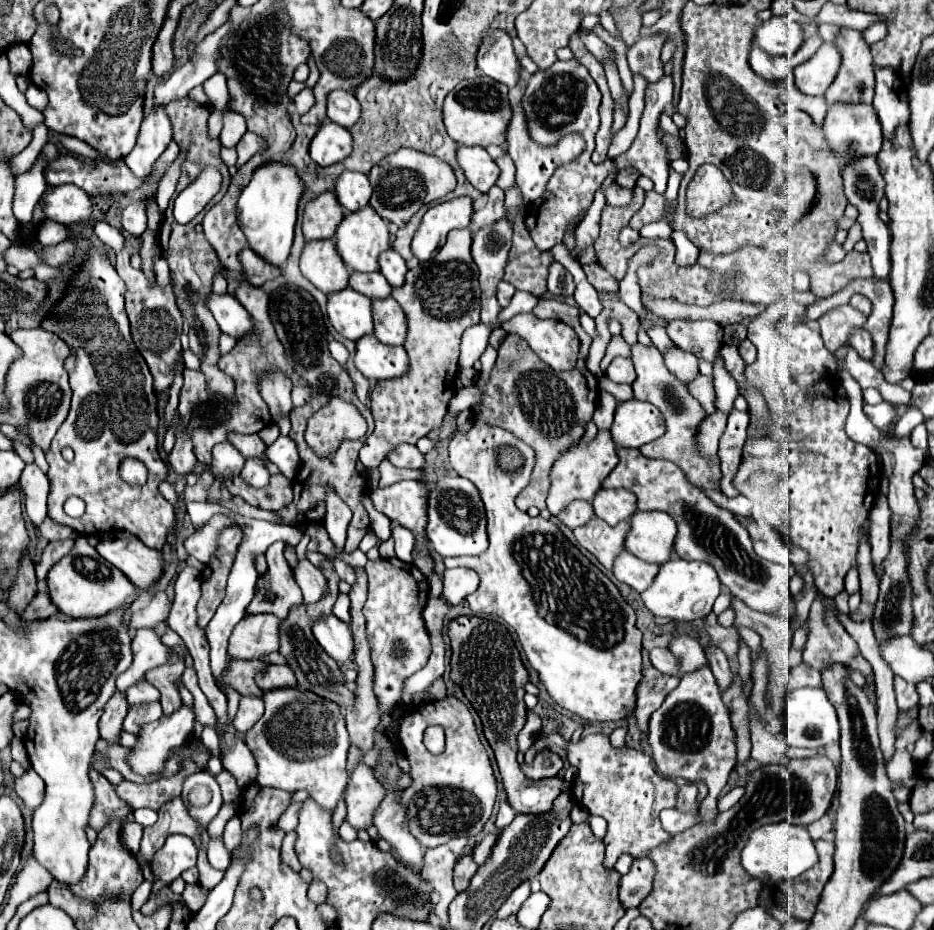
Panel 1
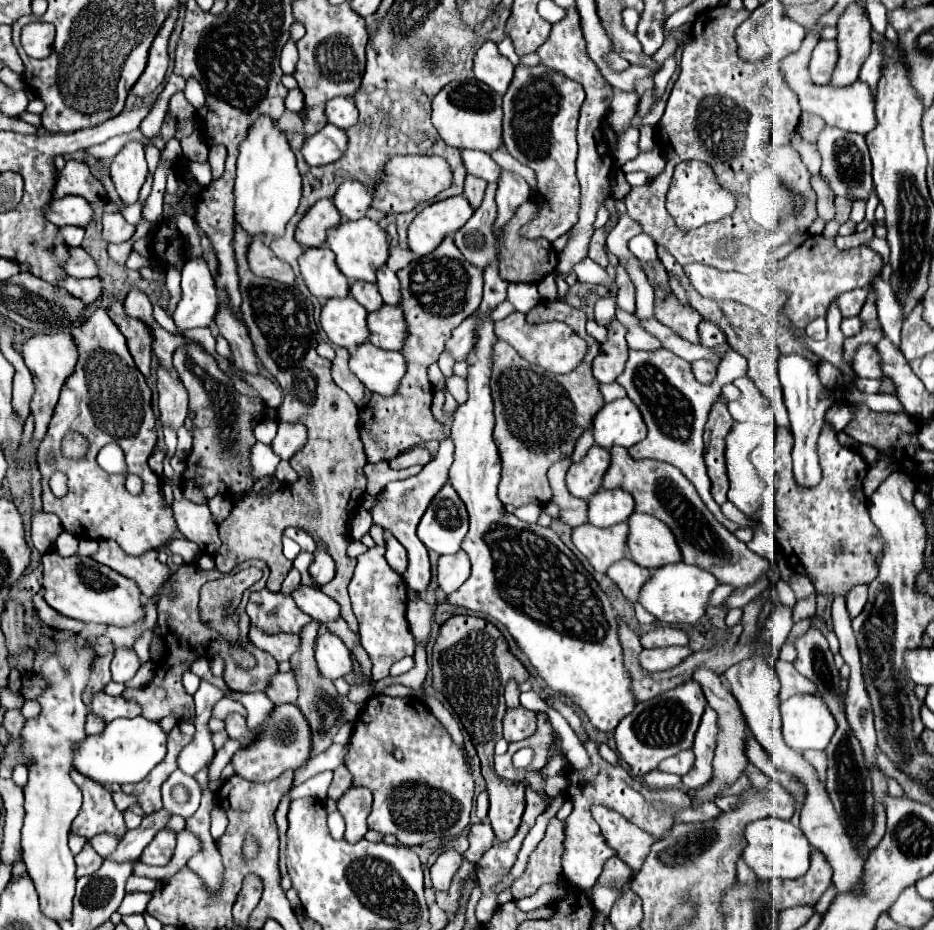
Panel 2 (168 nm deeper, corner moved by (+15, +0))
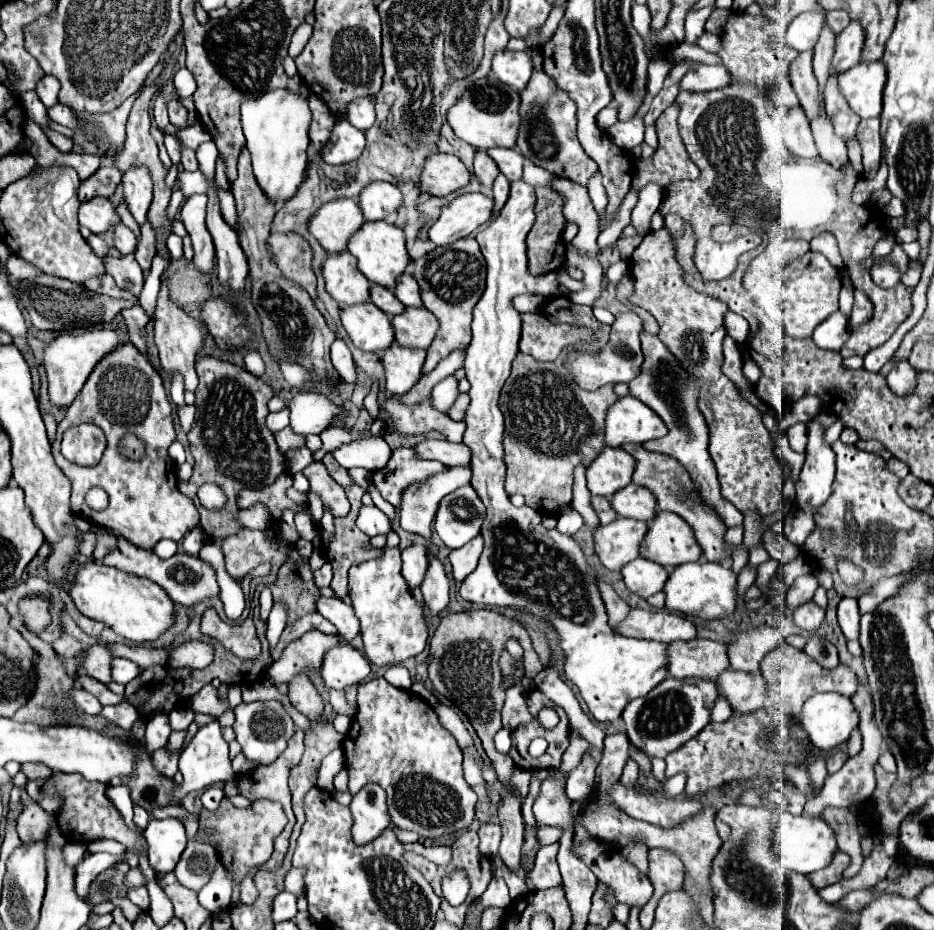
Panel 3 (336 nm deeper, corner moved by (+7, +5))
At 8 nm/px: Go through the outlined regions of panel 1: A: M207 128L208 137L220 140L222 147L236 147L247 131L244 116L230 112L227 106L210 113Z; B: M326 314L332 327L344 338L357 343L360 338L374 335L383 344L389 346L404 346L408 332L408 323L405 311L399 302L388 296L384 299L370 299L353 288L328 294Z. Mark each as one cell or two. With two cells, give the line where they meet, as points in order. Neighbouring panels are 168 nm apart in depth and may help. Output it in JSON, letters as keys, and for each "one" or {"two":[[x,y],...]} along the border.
{"A":{"two":[[229,110],[221,117],[221,128],[217,136],[218,138]]},"B":{"two":[[372,299],[371,315],[374,334]]}}

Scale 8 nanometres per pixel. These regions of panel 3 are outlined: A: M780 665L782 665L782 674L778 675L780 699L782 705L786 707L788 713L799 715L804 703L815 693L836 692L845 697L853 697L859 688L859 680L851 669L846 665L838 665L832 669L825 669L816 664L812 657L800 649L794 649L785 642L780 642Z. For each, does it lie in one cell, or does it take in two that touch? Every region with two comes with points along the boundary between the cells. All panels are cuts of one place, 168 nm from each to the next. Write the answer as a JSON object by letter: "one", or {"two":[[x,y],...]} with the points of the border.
{"A":"one"}

